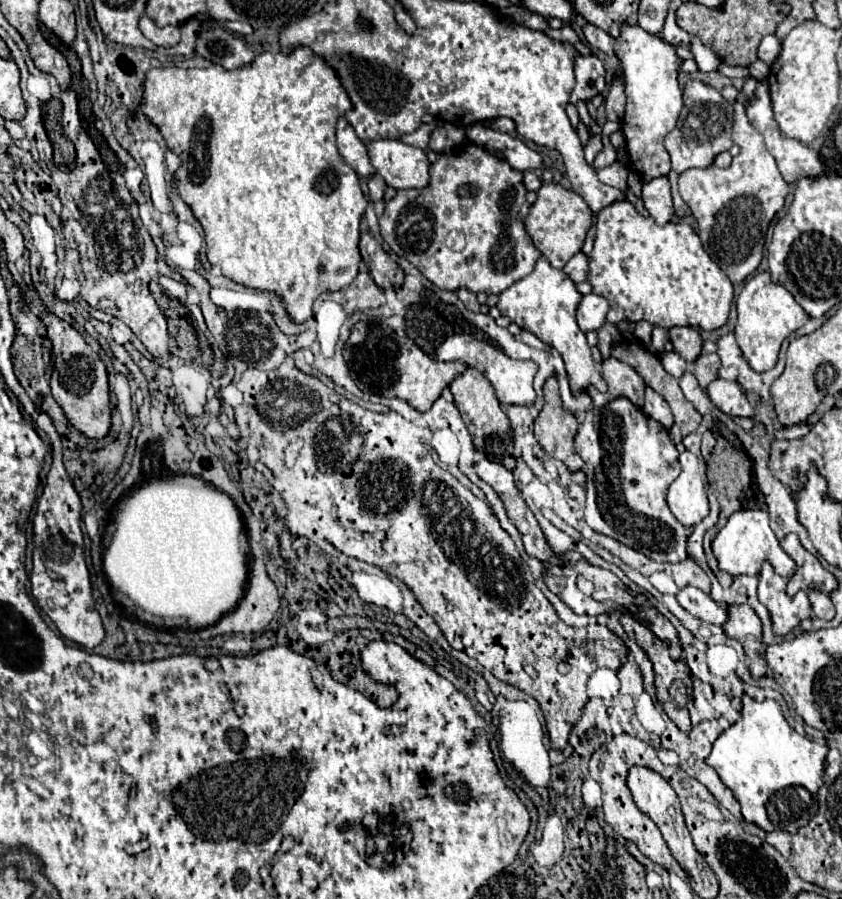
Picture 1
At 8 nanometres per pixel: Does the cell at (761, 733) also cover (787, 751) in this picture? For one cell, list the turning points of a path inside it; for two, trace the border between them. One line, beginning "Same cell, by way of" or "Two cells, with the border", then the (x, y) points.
Same cell, by way of (769, 749)

